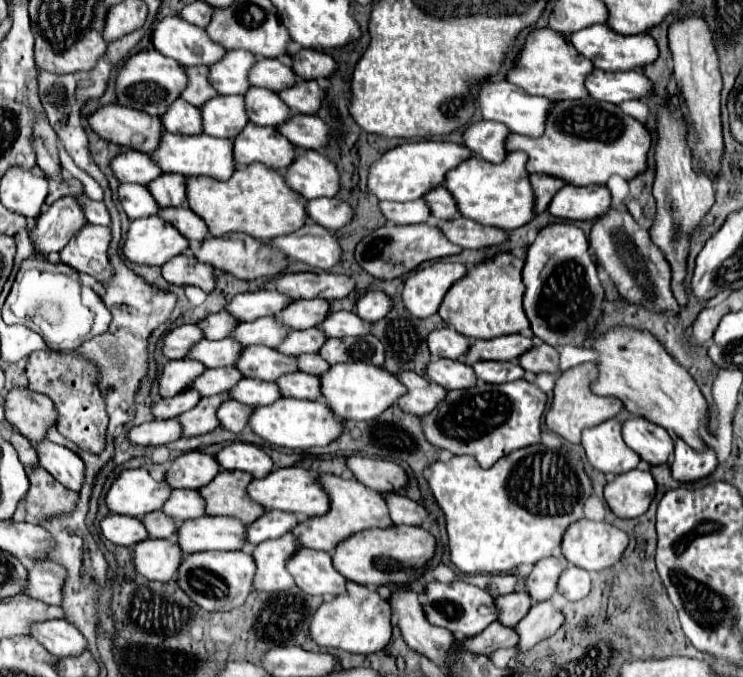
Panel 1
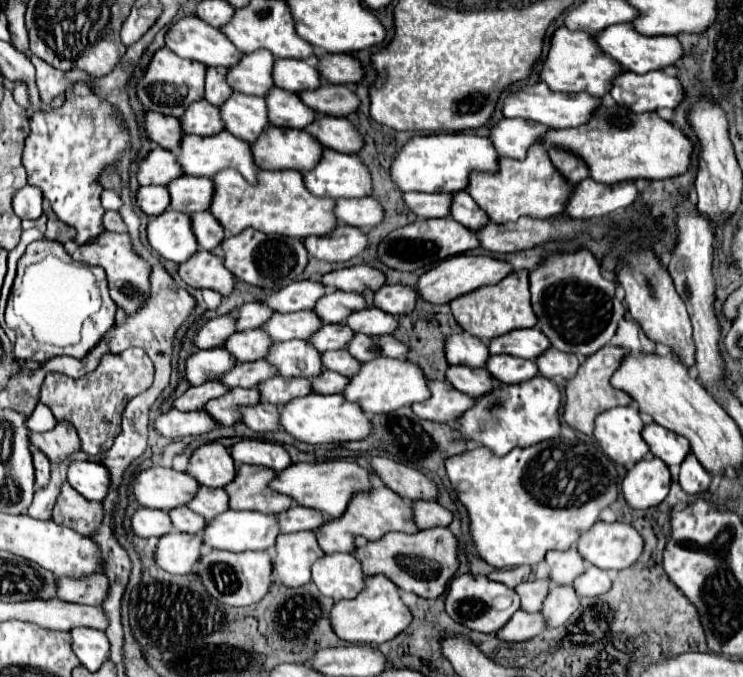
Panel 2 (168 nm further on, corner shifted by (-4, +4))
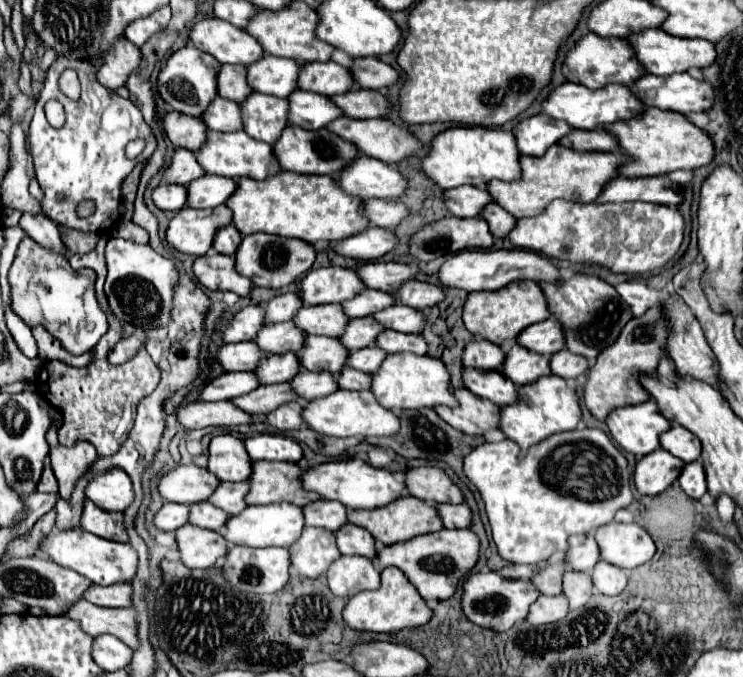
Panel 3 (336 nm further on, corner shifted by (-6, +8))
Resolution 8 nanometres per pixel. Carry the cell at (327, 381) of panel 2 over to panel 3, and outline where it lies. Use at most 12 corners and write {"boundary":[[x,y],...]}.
{"boundary":[[344,366],[336,382],[344,390],[368,390],[370,374]]}

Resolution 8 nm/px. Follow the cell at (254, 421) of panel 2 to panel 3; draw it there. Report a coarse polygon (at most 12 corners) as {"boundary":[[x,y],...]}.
{"boundary":[[286,402],[268,412],[266,422],[278,430],[304,424],[300,402]]}

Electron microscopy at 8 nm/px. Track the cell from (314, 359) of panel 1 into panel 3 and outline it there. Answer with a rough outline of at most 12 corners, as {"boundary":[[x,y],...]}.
{"boundary":[[360,348],[348,354],[346,364],[366,374],[374,374],[386,352]]}

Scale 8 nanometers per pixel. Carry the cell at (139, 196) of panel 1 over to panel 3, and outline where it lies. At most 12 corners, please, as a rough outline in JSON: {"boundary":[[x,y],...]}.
{"boundary":[[160,184],[152,202],[164,212],[178,212],[186,202],[186,188]]}

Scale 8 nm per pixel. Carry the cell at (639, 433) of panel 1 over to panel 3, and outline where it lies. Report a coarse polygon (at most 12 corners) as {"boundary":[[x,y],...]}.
{"boundary":[[680,424],[660,436],[660,446],[682,462],[700,456],[700,440]]}

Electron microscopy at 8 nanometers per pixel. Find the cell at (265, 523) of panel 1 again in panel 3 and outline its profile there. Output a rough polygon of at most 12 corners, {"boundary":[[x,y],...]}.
{"boundary":[[316,500],[302,508],[306,526],[338,530],[348,510],[340,502]]}

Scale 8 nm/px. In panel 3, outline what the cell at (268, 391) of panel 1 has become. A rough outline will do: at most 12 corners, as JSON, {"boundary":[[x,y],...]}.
{"boundary":[[302,370],[290,380],[302,400],[338,390],[328,372]]}

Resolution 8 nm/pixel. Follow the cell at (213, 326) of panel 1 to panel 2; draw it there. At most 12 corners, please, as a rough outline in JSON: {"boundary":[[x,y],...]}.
{"boundary":[[254,302],[232,314],[236,328],[260,328],[274,310]]}

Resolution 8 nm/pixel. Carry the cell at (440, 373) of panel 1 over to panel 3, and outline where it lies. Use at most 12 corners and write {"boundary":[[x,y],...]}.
{"boundary":[[464,368],[464,386],[498,406],[516,402],[516,384],[496,370]]}

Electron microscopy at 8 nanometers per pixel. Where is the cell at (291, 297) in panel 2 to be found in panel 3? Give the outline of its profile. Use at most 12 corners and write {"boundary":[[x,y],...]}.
{"boundary":[[310,270],[298,296],[304,304],[344,302],[364,288],[354,270]]}

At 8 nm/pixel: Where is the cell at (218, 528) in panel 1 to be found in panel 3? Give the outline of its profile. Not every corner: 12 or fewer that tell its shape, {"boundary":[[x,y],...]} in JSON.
{"boundary":[[248,506],[220,534],[248,548],[288,548],[304,528],[302,508]]}

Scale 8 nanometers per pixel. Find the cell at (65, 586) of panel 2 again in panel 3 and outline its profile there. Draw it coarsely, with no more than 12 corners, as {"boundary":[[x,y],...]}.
{"boundary":[[92,584],[84,600],[96,606],[128,608],[132,586],[116,586]]}

